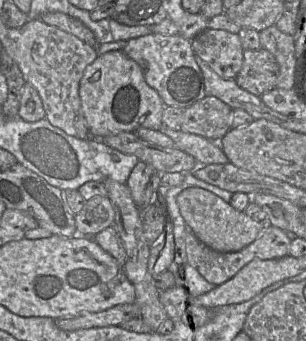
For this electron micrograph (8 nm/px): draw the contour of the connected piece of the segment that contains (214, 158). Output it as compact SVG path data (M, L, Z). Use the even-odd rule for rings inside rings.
M164 125L156 129L160 129L167 134L173 140L175 148L193 156L197 161L197 165L225 164L229 162L217 141L211 141L183 130L172 130Z

